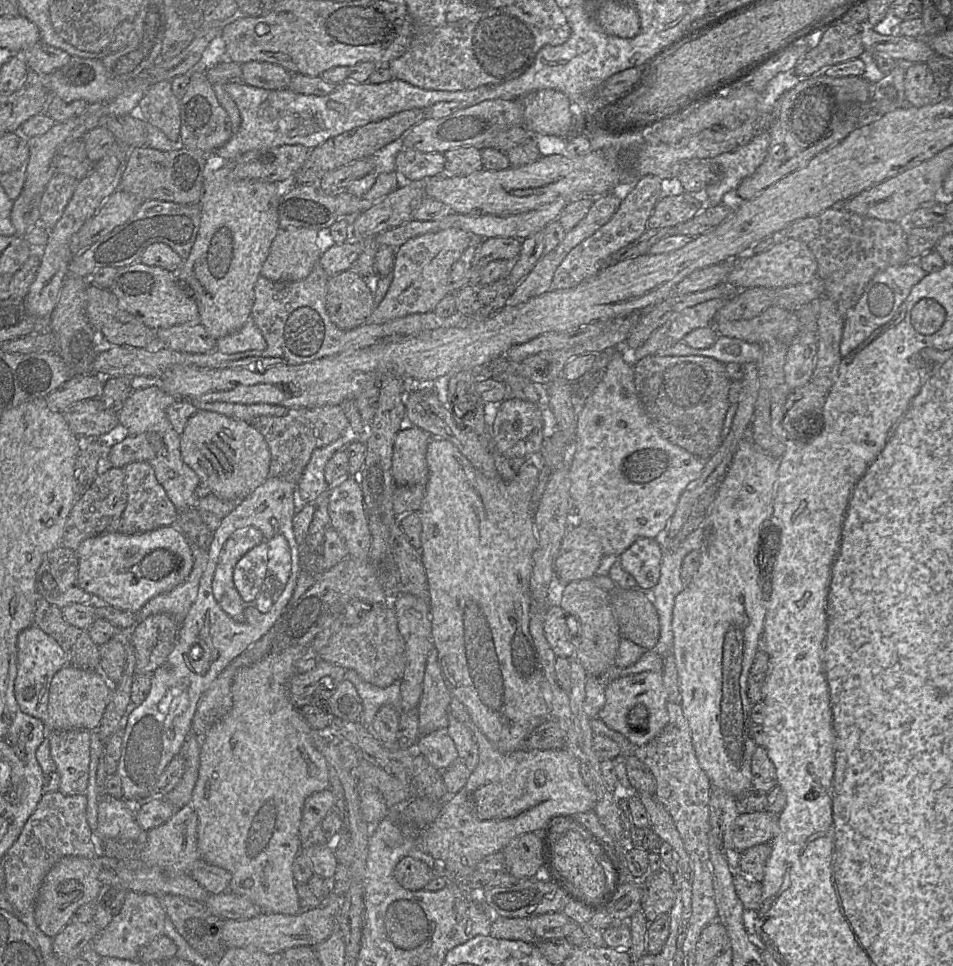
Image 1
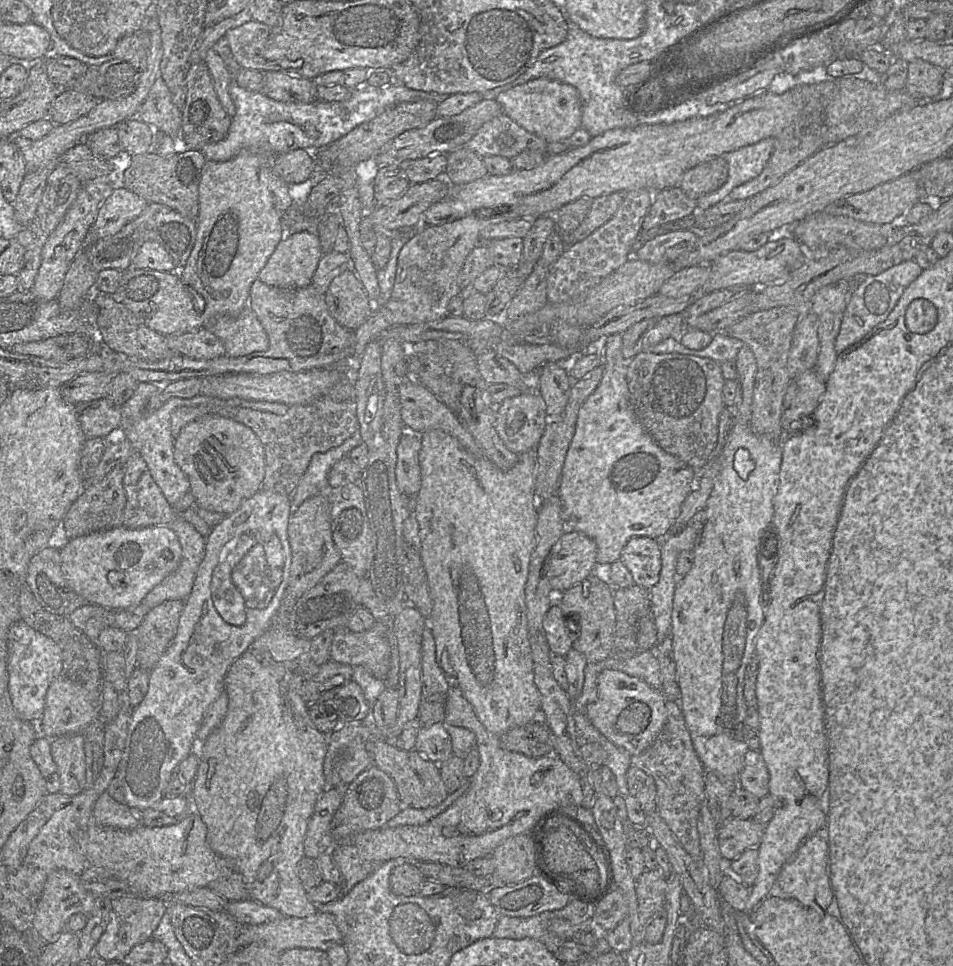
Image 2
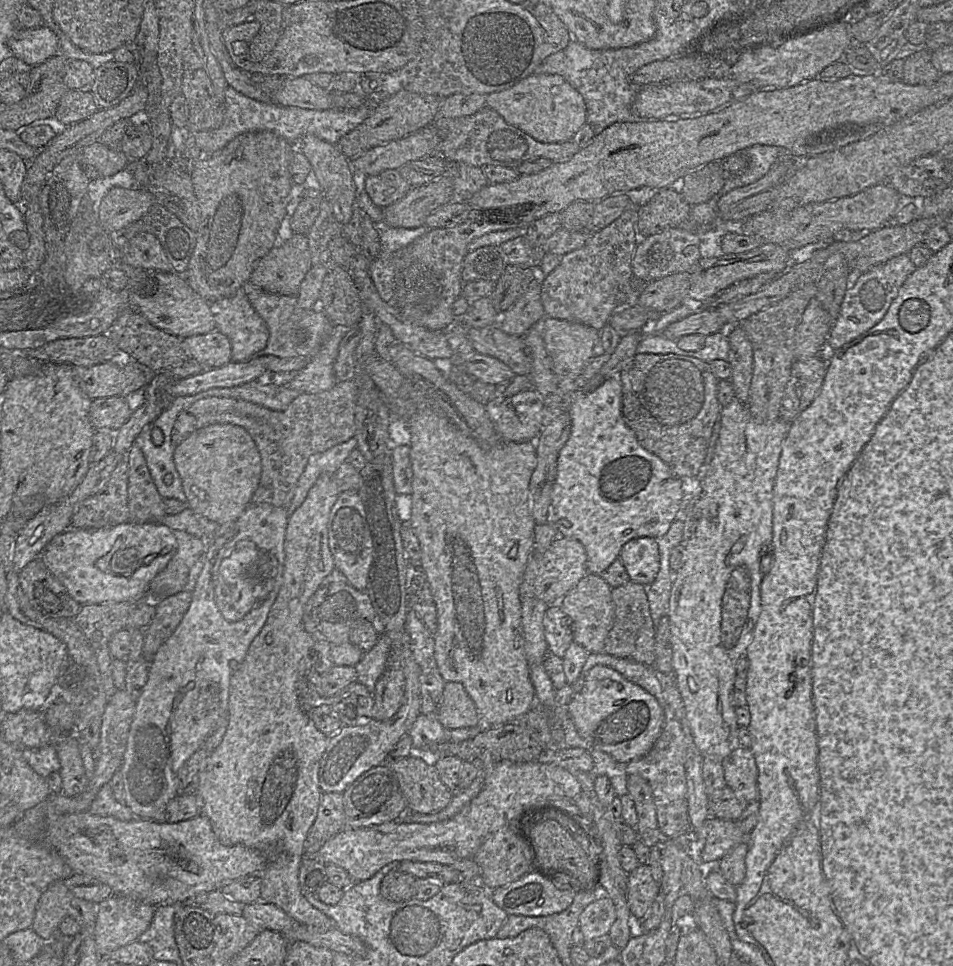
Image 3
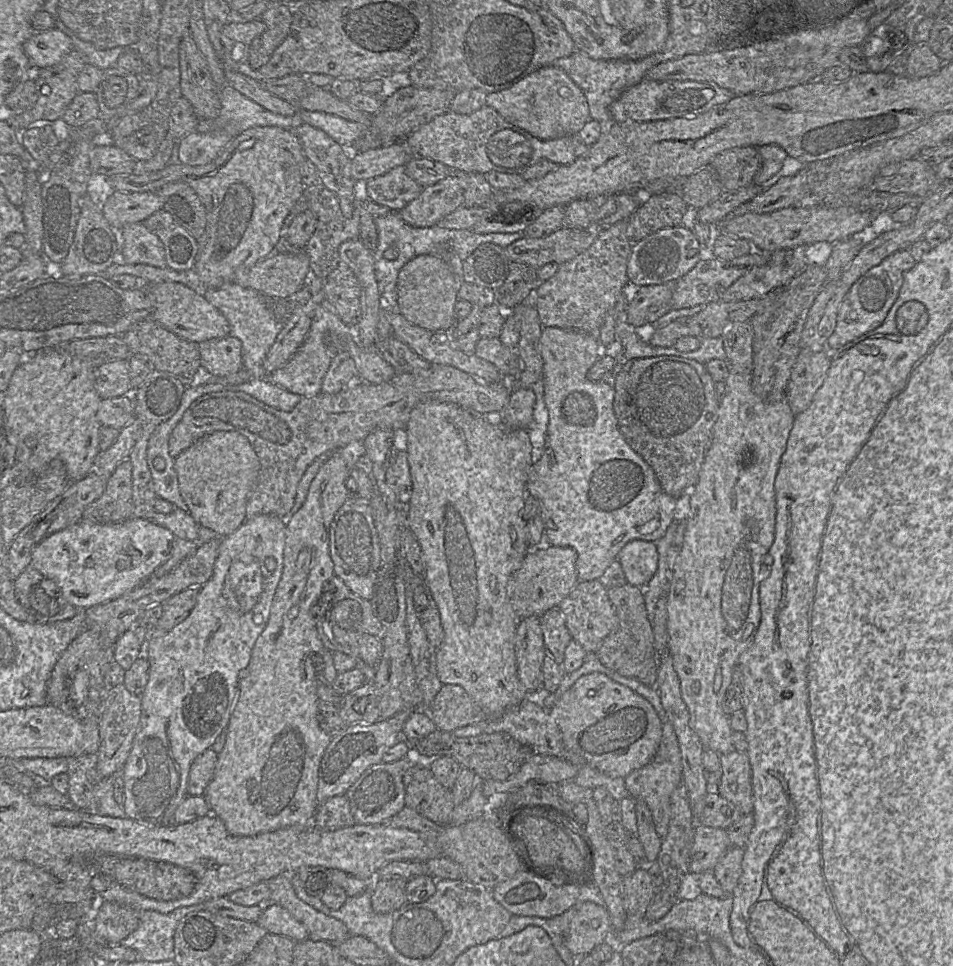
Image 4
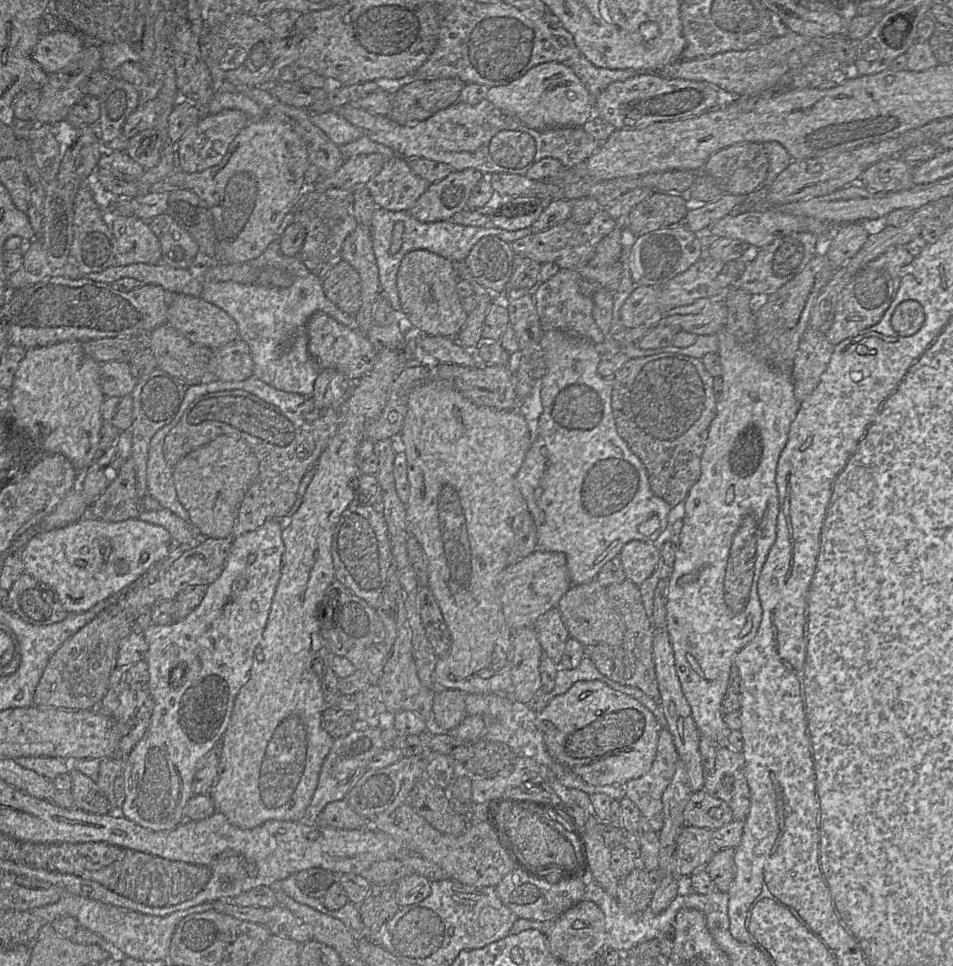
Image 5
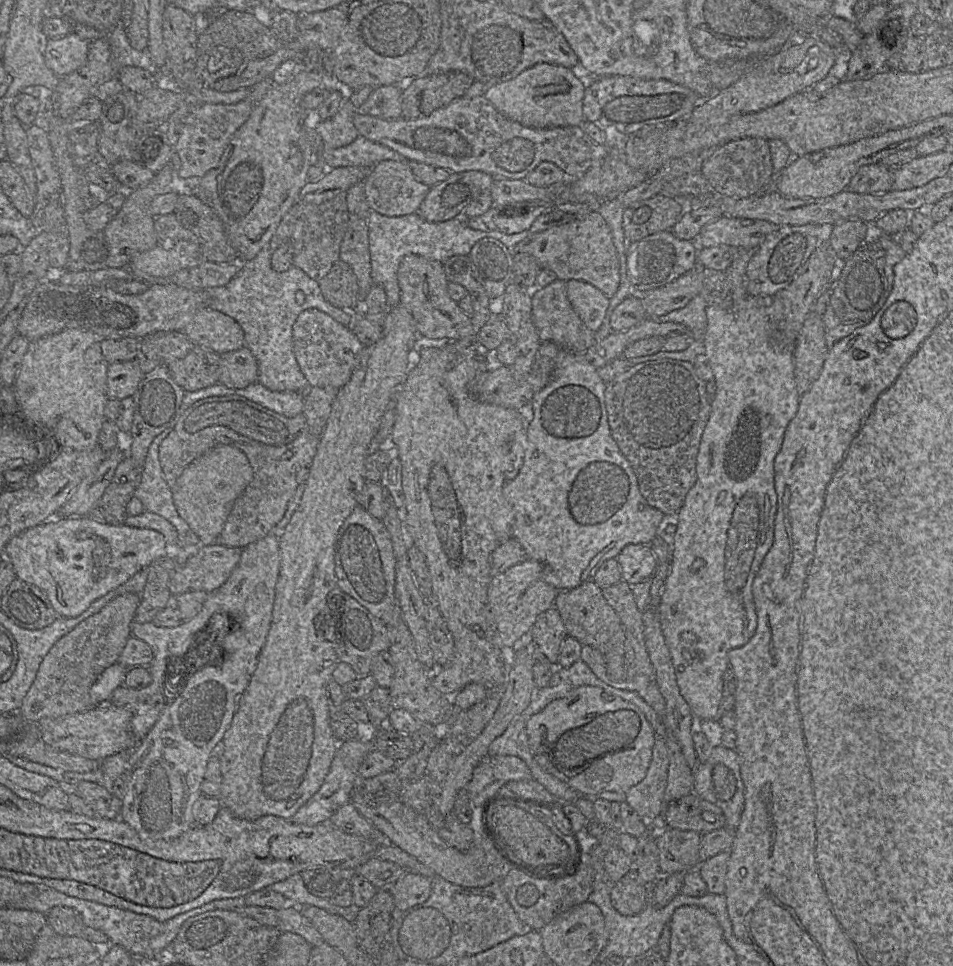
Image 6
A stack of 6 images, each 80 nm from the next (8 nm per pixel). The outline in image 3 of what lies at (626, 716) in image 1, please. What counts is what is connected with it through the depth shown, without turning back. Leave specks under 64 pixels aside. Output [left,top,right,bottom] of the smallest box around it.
[567,666,666,764]

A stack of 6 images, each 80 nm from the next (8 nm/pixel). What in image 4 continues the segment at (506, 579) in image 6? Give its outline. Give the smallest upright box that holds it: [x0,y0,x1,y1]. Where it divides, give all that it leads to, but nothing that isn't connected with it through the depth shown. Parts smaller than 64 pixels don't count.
[508,544,578,619]

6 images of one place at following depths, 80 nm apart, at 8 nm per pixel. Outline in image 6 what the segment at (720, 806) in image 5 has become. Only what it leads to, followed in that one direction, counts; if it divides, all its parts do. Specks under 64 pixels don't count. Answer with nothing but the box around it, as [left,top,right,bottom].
[662,792,726,834]

